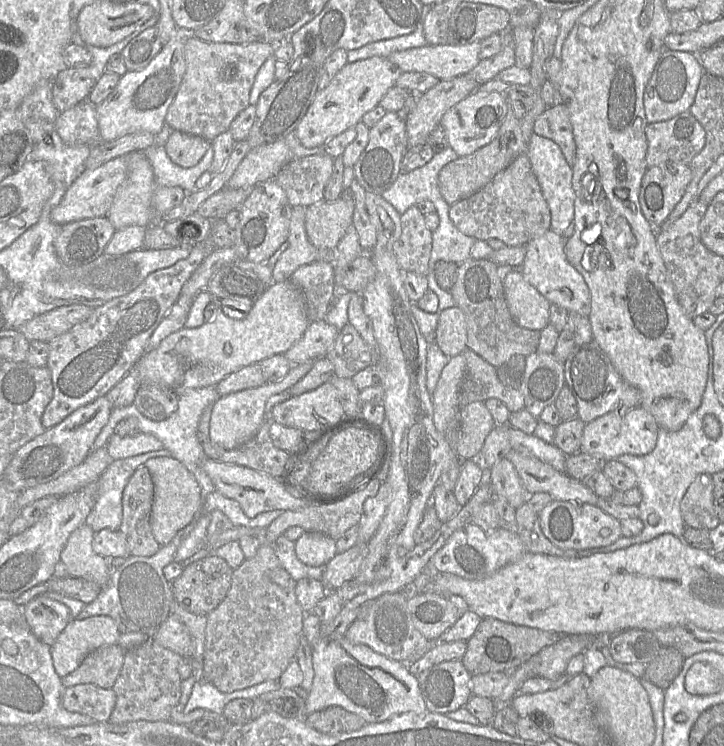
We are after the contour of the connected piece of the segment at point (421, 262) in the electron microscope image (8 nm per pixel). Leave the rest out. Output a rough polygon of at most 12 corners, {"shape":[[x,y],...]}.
{"shape":[[413,205],[393,245],[399,268],[427,276],[433,232]]}

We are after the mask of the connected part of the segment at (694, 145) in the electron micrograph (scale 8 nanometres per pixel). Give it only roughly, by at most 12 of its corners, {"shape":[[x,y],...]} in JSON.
{"shape":[[688,110],[648,123],[648,168],[690,165],[706,133]]}

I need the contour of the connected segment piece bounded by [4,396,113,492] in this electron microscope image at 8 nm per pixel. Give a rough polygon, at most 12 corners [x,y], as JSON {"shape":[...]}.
{"shape":[[81,406],[20,447],[8,490],[52,481],[81,464],[113,406]]}

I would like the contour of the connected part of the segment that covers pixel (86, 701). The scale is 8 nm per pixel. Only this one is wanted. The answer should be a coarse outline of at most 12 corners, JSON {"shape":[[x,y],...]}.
{"shape":[[66,688],[69,712],[108,722],[116,704],[112,688]]}

